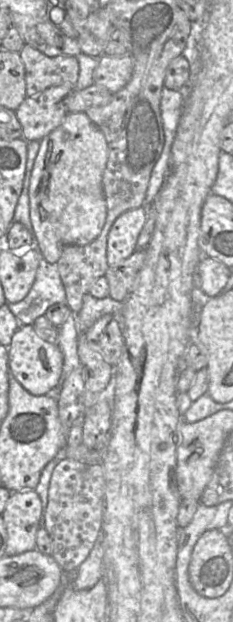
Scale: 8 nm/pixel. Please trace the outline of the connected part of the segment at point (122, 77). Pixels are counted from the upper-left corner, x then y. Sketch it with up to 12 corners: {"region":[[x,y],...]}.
{"region":[[130,54],[101,55],[93,84],[114,94],[130,81]]}

